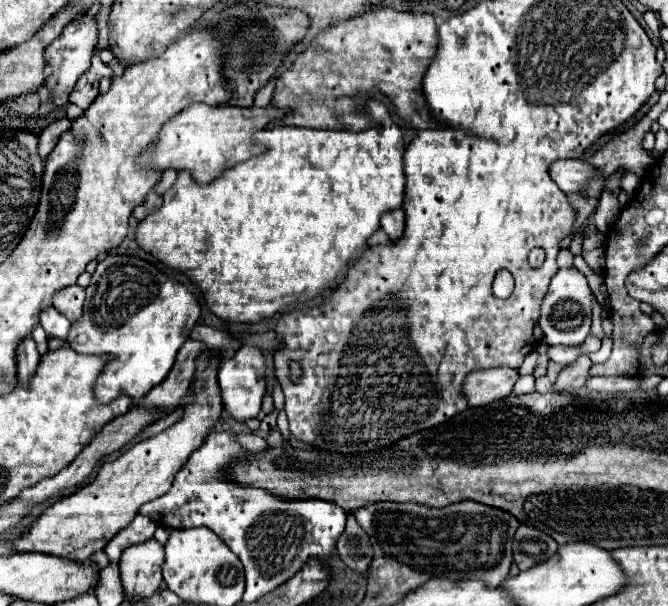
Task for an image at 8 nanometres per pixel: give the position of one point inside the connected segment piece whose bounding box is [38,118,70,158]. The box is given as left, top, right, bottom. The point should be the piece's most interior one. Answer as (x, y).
(50, 134)

